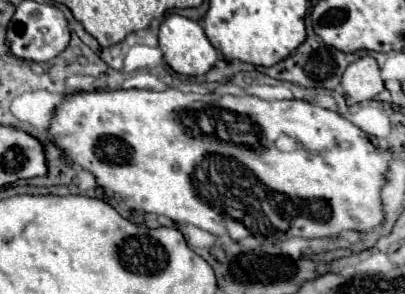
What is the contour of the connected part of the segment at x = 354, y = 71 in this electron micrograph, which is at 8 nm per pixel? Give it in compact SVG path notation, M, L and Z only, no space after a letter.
M370 55L360 57L352 65L348 65L348 69L342 75L342 91L348 105L370 101L382 89L384 81L380 77L380 67Z

